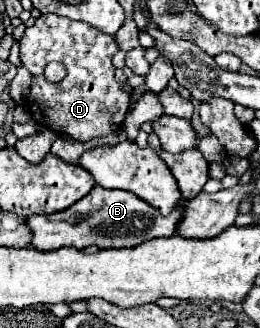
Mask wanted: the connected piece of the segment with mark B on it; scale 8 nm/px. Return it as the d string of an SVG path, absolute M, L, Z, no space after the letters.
M95 185L91 193L73 203L69 209L53 215L31 215L27 217L27 225L31 225L33 231L33 247L39 251L55 251L61 247L85 249L87 245L97 245L99 249L113 249L139 245L155 237L171 237L175 235L181 219L183 201L169 215L161 215L155 207L129 191L103 189L101 185Z

